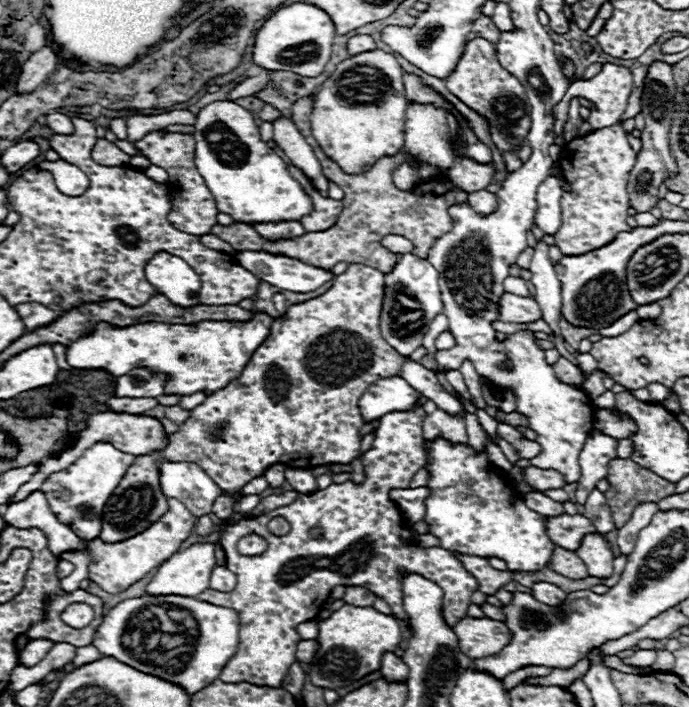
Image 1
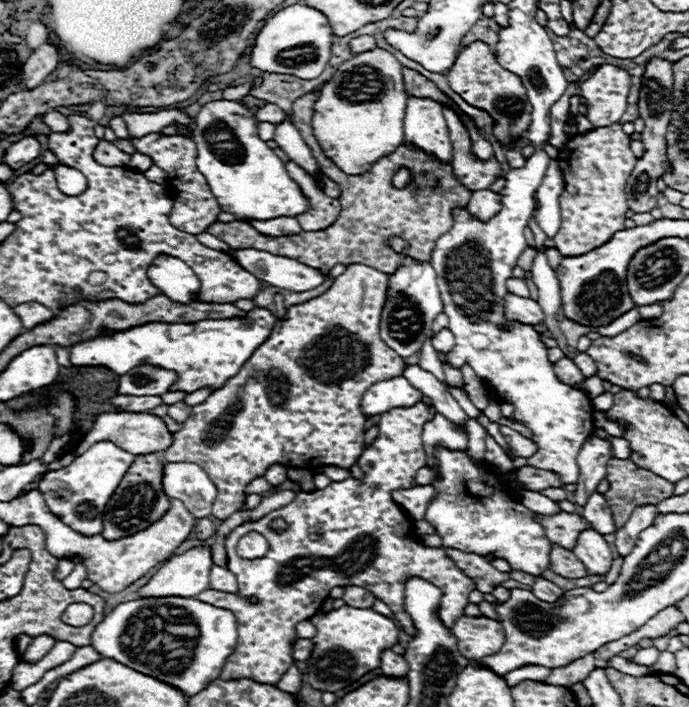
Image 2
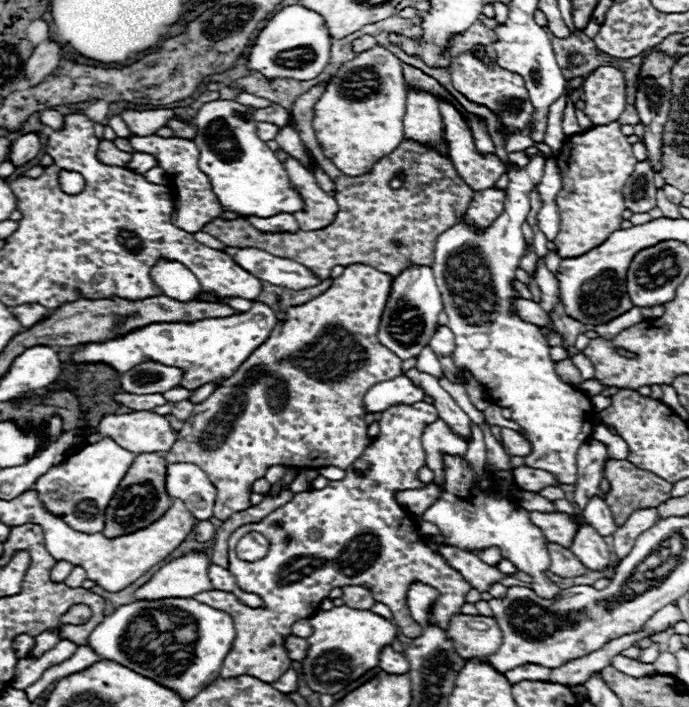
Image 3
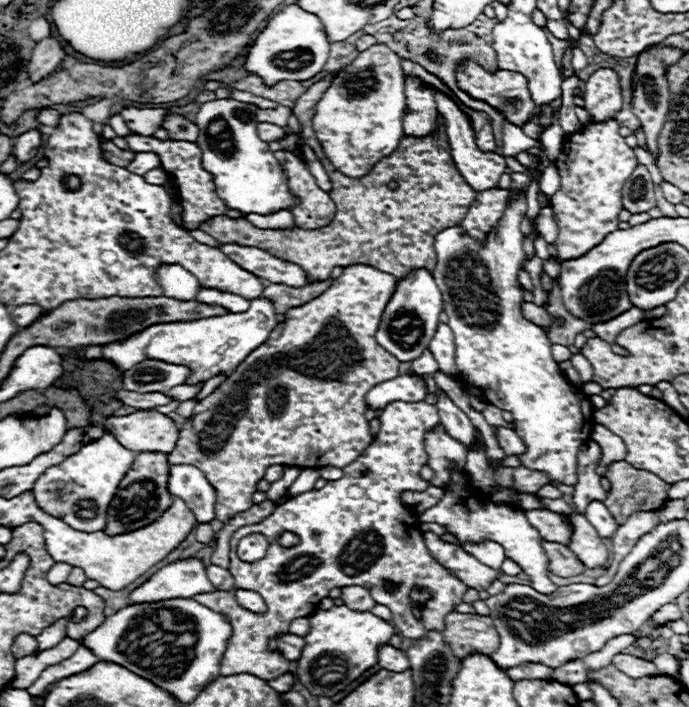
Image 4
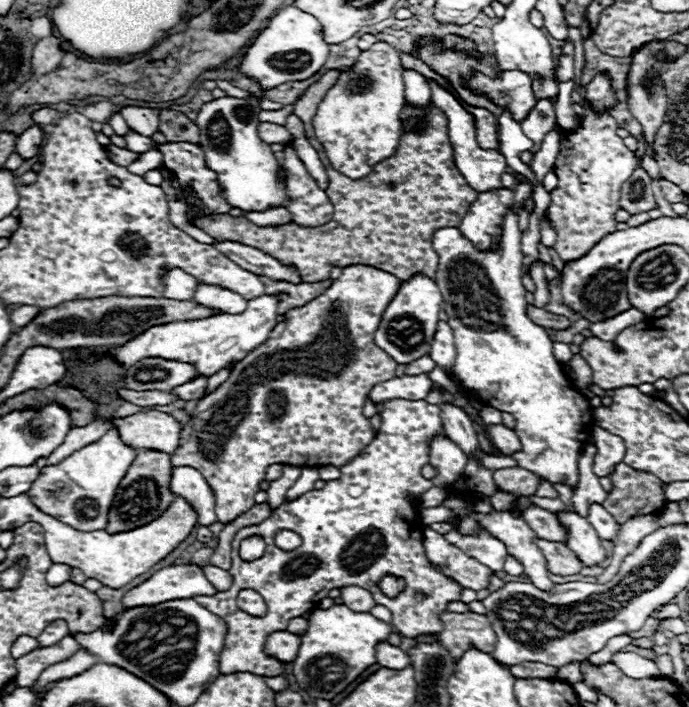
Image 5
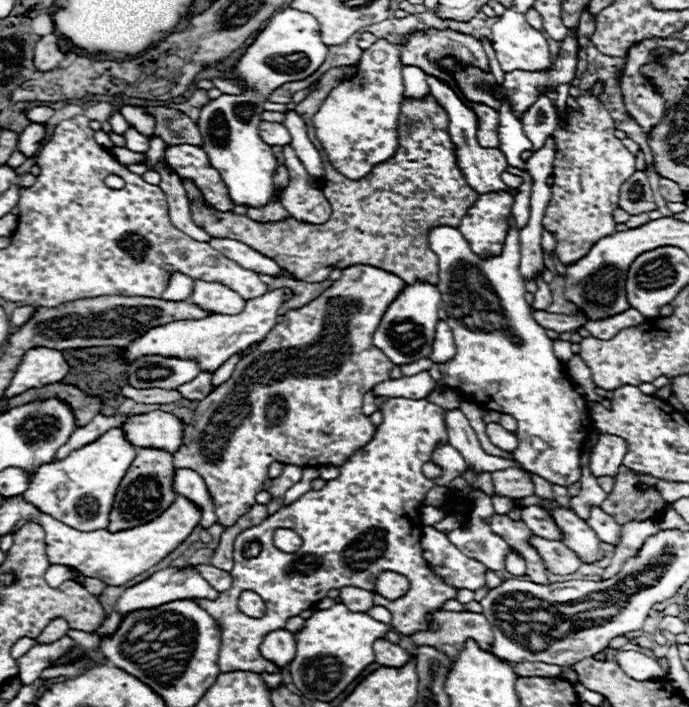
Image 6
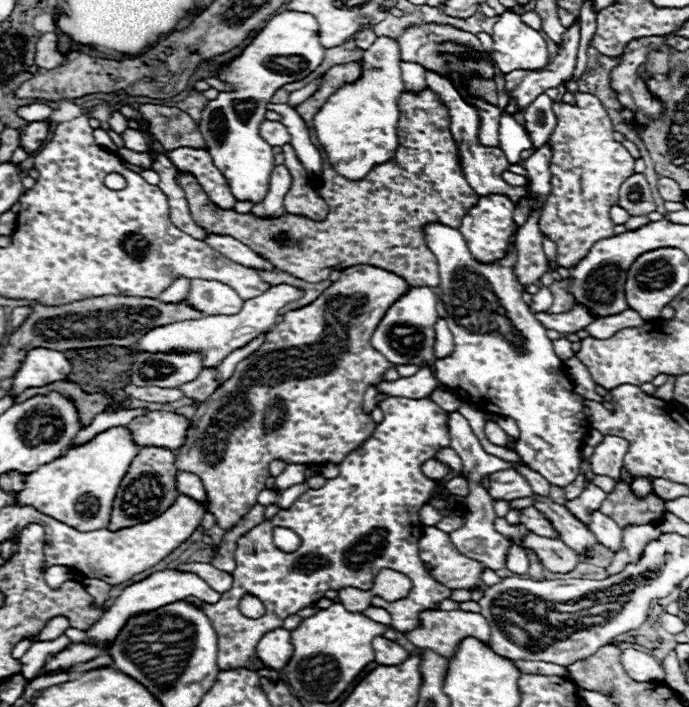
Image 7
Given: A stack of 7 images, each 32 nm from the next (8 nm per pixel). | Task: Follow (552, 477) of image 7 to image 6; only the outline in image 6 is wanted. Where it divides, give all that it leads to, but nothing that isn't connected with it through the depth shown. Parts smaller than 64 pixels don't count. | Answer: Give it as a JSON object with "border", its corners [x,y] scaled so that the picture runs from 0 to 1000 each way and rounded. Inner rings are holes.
{"border":[[[740,308],[740,328],[734,334],[731,356],[723,365],[700,368],[685,354],[665,322],[627,322],[621,331],[627,356],[636,362],[636,410],[642,416],[642,436],[650,444],[650,461],[659,472],[662,501],[656,509],[636,515],[642,537],[662,549],[673,566],[685,566],[697,577],[740,586],[752,597],[752,636],[746,636],[752,659],[787,673],[798,685],[827,687],[842,676],[842,642],[845,631],[859,611],[856,591],[851,586],[851,566],[839,557],[821,529],[819,515],[804,504],[801,481],[792,475],[792,464],[778,458],[772,438],[761,424],[763,407],[752,388],[755,351],[752,322]]]}

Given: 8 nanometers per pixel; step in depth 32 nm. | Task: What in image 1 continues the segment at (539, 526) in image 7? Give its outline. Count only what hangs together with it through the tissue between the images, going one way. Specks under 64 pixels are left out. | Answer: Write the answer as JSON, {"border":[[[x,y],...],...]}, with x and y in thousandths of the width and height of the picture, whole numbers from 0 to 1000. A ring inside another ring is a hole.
{"border":[[[813,727],[813,730],[795,730],[792,738],[792,755],[804,769],[813,769],[816,775],[830,775],[830,781],[839,775],[845,758],[851,752],[865,752],[859,738],[842,727]]]}

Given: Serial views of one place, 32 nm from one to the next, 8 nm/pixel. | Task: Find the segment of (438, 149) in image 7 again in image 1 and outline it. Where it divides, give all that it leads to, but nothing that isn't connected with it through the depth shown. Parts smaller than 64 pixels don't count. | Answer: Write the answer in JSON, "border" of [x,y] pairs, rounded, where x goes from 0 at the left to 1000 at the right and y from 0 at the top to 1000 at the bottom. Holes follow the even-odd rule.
{"border":[[[444,136],[427,144],[424,150],[424,173],[430,175],[430,181],[435,184],[435,190],[441,192],[447,204],[453,204],[453,212],[459,218],[459,223],[464,223],[464,235],[467,243],[476,255],[488,257],[496,269],[499,269],[499,280],[496,280],[496,303],[491,306],[488,317],[470,328],[444,328],[433,337],[421,337],[421,339],[383,339],[363,317],[354,314],[340,314],[334,320],[322,320],[313,317],[308,320],[311,334],[322,337],[325,342],[331,342],[340,354],[386,354],[395,359],[412,359],[412,362],[424,362],[430,368],[441,368],[441,373],[453,373],[459,379],[473,379],[479,382],[485,373],[491,371],[505,371],[505,373],[531,373],[540,379],[549,379],[552,385],[569,385],[569,379],[575,376],[578,365],[572,356],[560,354],[552,342],[557,334],[563,331],[581,331],[586,337],[592,337],[601,345],[598,359],[618,368],[621,365],[621,354],[627,351],[630,339],[639,337],[644,328],[650,328],[656,322],[656,308],[650,306],[650,294],[659,289],[673,289],[679,283],[679,272],[668,269],[665,263],[656,260],[656,255],[650,252],[650,240],[642,240],[642,255],[644,257],[621,257],[621,255],[607,255],[601,260],[601,266],[595,269],[578,269],[569,263],[569,243],[572,238],[578,238],[581,232],[586,232],[592,226],[592,218],[586,212],[575,215],[572,221],[563,223],[552,223],[540,240],[528,243],[528,246],[502,246],[493,240],[491,232],[485,232],[462,207],[459,195],[453,192],[450,164],[453,164],[453,147],[456,147],[456,136]]]}

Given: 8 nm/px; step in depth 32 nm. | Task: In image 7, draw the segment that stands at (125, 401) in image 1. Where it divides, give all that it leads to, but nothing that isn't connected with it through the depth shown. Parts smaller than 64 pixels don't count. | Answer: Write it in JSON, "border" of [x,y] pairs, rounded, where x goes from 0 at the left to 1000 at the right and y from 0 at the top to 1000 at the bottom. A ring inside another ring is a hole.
{"border":[[[186,543],[186,549],[180,549],[186,560],[209,566],[209,569],[253,569],[261,566],[267,560],[267,554],[261,549],[229,549],[229,546],[194,546]]]}

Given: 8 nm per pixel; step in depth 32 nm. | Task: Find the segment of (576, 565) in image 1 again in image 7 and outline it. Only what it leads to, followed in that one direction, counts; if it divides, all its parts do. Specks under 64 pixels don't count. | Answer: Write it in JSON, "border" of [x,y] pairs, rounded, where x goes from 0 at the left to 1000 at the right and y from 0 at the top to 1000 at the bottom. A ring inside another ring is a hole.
{"border":[[[766,752],[758,761],[758,772],[772,778],[787,795],[787,801],[798,809],[821,812],[842,795],[842,786],[830,775],[824,775],[813,761],[790,761]]]}

